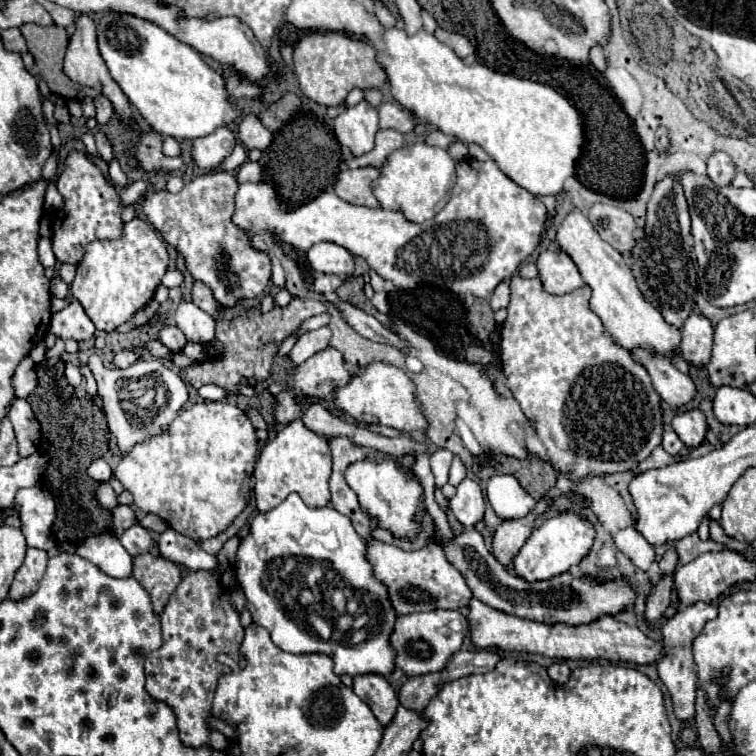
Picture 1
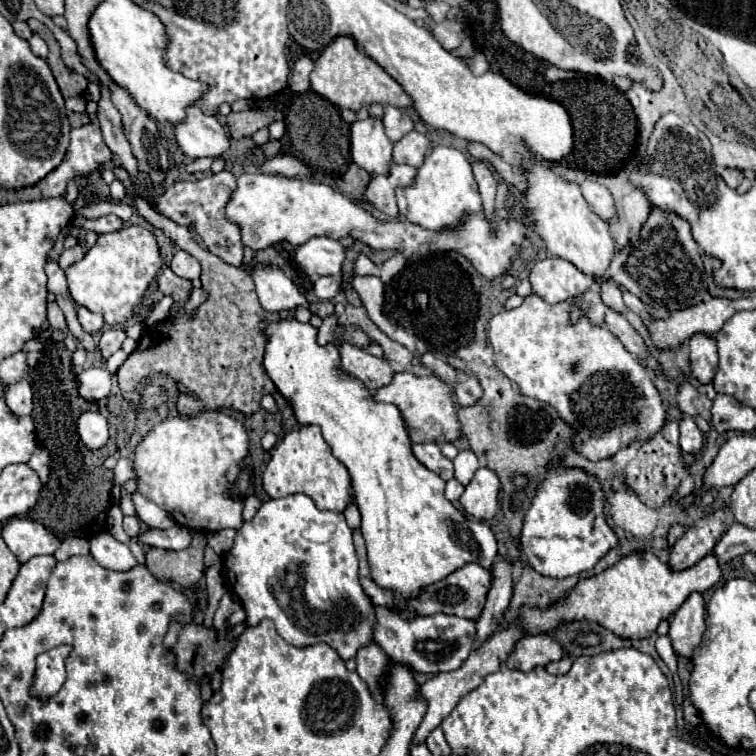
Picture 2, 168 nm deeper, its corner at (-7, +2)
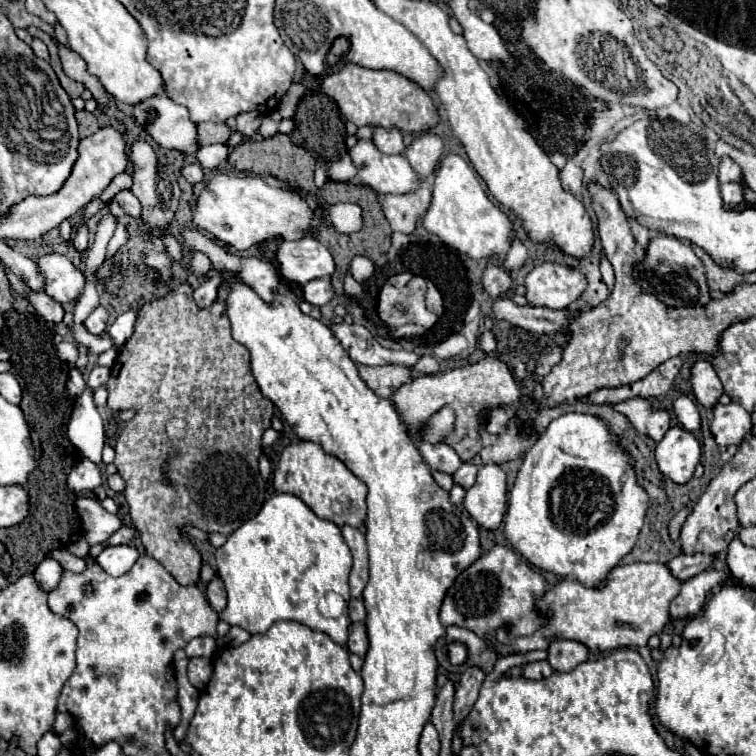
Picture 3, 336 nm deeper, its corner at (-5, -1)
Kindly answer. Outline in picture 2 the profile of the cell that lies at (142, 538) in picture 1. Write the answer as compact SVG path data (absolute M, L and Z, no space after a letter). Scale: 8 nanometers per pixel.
M124 517L124 531L130 539L138 537L140 535L140 521L138 517Z

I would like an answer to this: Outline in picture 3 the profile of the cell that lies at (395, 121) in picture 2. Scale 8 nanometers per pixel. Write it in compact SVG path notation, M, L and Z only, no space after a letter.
M374 128L374 146L382 154L402 154L404 152L404 142L402 142L402 132L398 128Z

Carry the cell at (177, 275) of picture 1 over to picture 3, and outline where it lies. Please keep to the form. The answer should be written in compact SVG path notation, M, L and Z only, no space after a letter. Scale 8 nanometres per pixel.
M196 252L190 266L192 266L190 270L192 270L194 274L206 274L206 272L210 270L210 258L208 258L204 252Z

